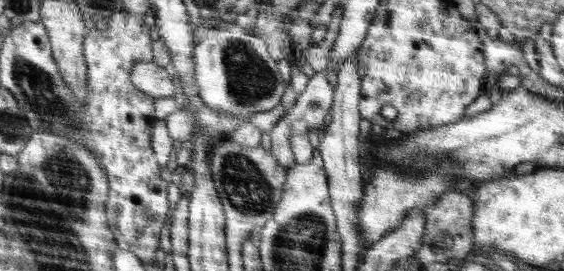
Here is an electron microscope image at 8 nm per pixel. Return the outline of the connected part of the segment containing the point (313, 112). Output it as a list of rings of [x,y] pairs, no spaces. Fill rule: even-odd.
[[[315,72],[311,78],[308,79],[307,87],[297,96],[293,107],[288,109],[285,116],[273,126],[271,132],[272,148],[270,149],[276,160],[285,168],[289,169],[295,164],[292,147],[290,144],[290,137],[294,134],[307,134],[315,127],[323,127],[323,121],[327,117],[327,112],[332,108],[332,101],[334,98],[334,89],[327,80],[325,72]]]

